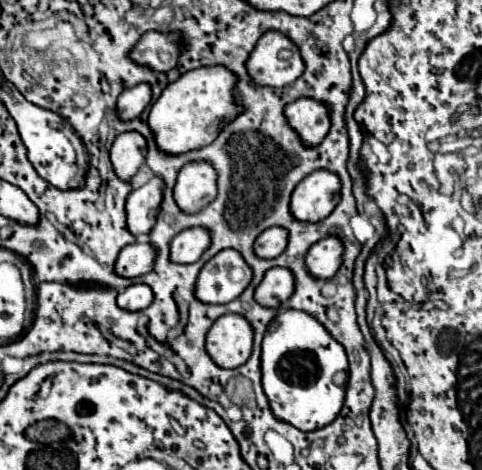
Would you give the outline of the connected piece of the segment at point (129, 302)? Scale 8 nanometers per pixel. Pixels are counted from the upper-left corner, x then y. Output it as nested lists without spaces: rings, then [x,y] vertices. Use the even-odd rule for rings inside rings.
[[[131,285],[117,295],[117,305],[127,311],[141,311],[153,301],[153,291],[149,285]]]

